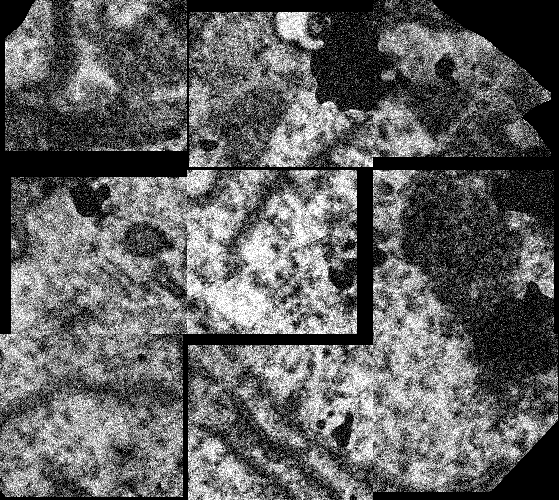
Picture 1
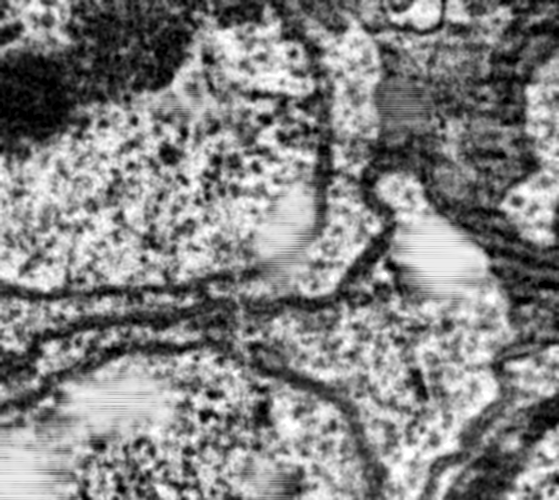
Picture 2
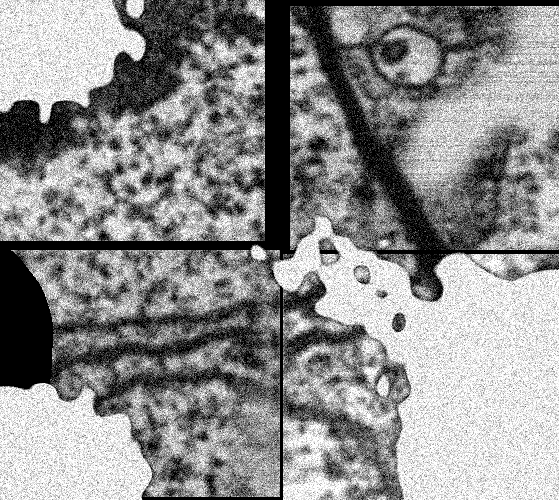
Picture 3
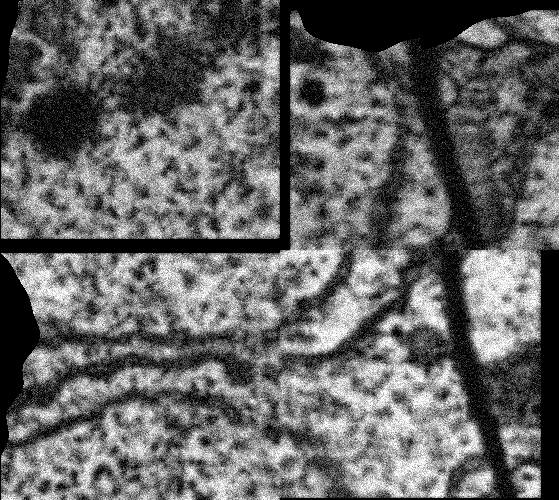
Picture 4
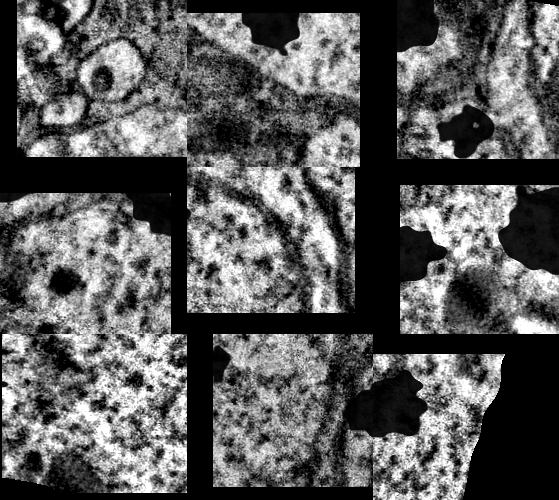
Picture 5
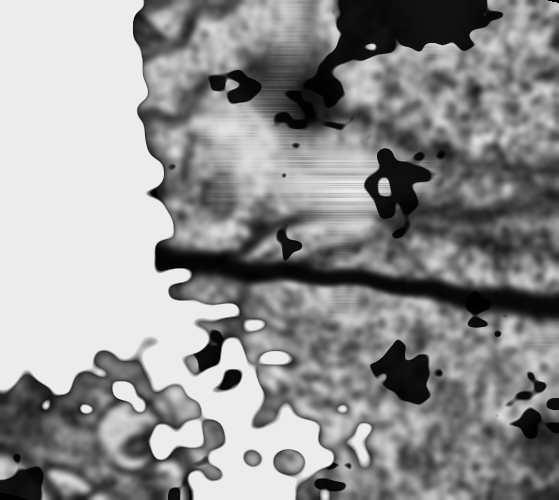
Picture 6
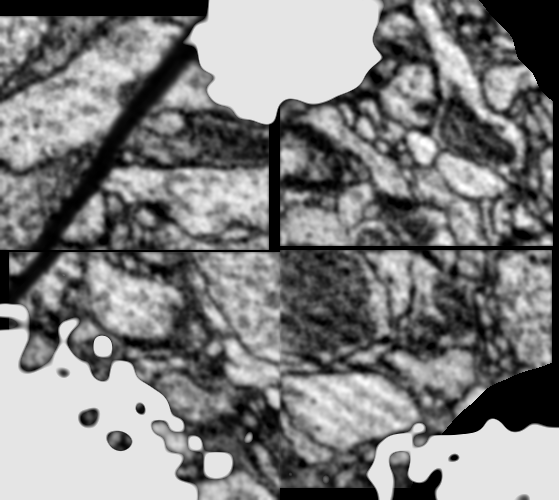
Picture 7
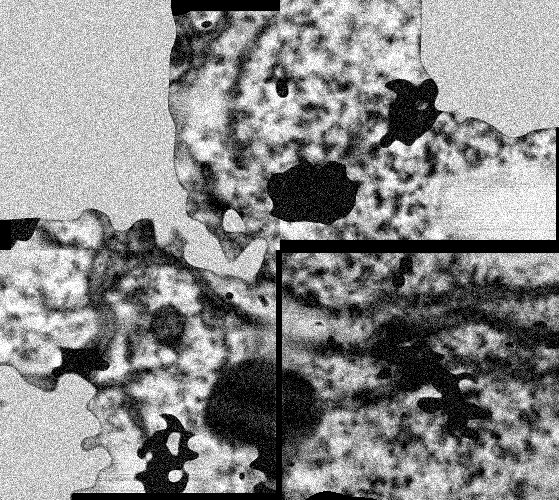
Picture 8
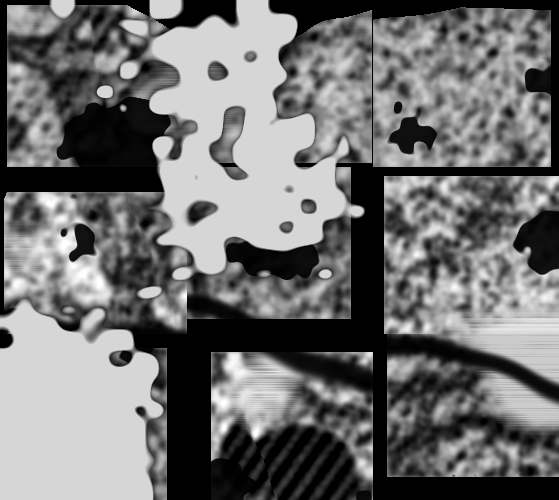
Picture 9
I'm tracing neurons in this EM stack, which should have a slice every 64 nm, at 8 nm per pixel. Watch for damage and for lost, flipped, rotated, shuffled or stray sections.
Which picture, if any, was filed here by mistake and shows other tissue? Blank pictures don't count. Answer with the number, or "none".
7

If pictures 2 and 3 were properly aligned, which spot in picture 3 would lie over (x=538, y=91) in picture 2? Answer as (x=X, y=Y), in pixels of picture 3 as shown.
(x=528, y=146)

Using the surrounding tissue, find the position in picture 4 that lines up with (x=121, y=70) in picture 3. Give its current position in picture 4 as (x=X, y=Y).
(x=155, y=77)

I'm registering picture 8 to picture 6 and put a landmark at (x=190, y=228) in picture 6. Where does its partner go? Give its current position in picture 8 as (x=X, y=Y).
(x=141, y=288)

